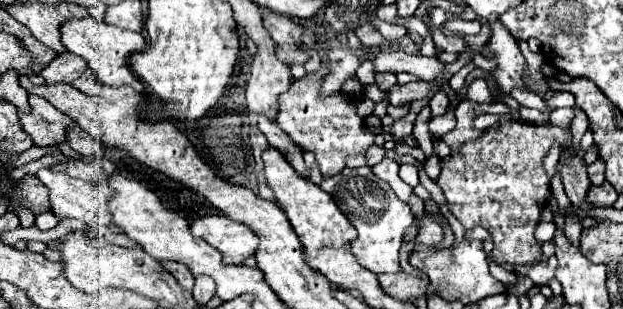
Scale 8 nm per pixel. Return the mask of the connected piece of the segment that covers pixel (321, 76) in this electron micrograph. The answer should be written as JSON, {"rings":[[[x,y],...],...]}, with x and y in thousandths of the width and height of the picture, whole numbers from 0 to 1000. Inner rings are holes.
{"rings":[[[515,184],[515,223],[509,236],[493,236],[483,256],[467,262],[464,294],[448,307],[448,366],[445,405],[480,469],[486,489],[499,489],[509,508],[509,534],[515,566],[535,573],[551,553],[557,508],[586,502],[596,469],[602,469],[602,437],[586,405],[586,392],[573,372],[570,327],[551,294],[515,314],[515,275],[528,243],[528,184]]]}

